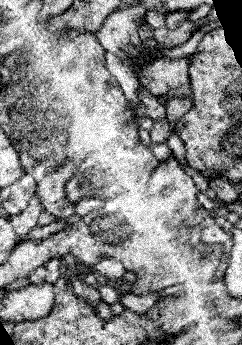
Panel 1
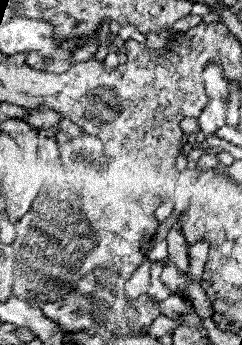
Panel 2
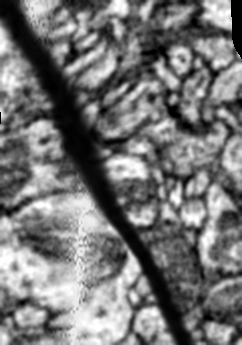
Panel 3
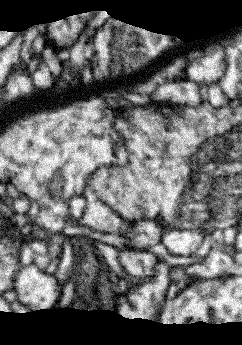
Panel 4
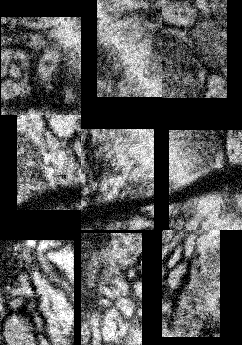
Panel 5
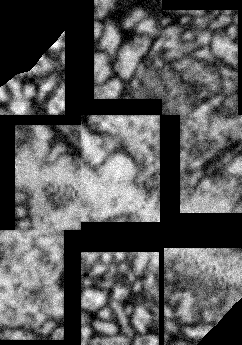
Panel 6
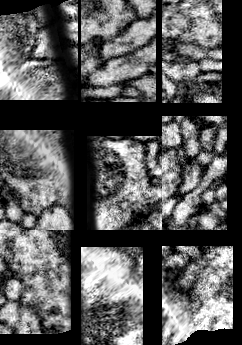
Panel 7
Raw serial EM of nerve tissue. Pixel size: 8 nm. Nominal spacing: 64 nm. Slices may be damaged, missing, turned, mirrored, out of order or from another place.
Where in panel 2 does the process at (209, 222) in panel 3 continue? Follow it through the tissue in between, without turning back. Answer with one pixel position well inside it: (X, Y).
(19, 188)

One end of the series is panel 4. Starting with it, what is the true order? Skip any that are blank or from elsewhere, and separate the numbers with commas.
4, 6, 2, 1, 5, 7, 3

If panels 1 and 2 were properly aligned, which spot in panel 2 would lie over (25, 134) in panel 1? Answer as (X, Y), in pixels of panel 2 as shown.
(42, 208)

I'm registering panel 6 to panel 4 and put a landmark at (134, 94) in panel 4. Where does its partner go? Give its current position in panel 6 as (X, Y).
(196, 185)

